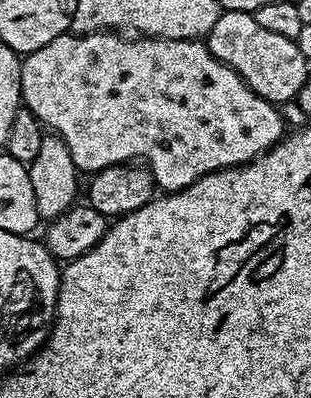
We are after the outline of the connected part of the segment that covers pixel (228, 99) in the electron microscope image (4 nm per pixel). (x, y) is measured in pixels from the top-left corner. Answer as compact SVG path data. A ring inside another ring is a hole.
M71 32L50 40L50 44L38 48L32 54L23 55L22 68L22 102L39 120L40 125L47 128L55 137L61 138L70 148L70 156L74 160L77 171L95 172L107 166L123 166L125 164L143 164L148 173L156 181L161 191L171 192L185 190L190 184L197 182L215 170L225 170L231 166L241 166L255 160L259 154L271 150L286 133L284 118L277 107L262 96L258 96L222 60L218 60L210 52L207 41L191 38L190 40L170 40L169 38L149 38L147 36L125 36L120 32L101 32L99 34L73 34Z

